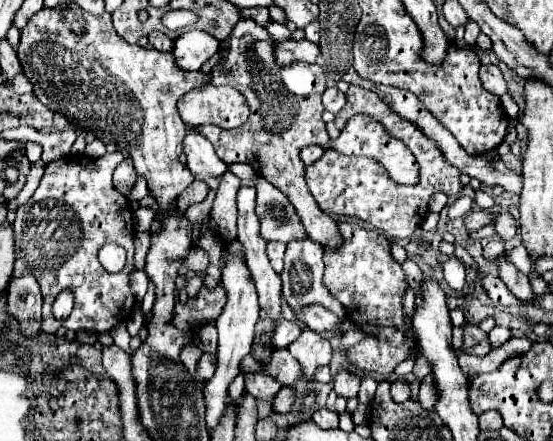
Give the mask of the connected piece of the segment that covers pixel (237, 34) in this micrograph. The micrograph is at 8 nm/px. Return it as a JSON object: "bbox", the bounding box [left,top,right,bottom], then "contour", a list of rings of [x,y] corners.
{"bbox":[197,19,341,247],"contour":[[[241,19],[233,27],[231,35],[221,41],[221,53],[223,61],[210,72],[213,77],[211,85],[235,87],[241,95],[245,95],[251,113],[239,129],[219,129],[209,125],[197,127],[197,131],[213,143],[215,153],[227,165],[247,163],[255,169],[257,175],[265,177],[279,191],[283,191],[299,213],[299,219],[303,221],[303,227],[313,241],[325,247],[337,247],[341,243],[337,223],[317,207],[313,195],[307,189],[303,161],[299,159],[299,147],[311,143],[323,145],[323,149],[331,147],[339,153],[339,145],[335,145],[335,141],[329,141],[325,123],[321,119],[325,71],[319,71],[321,67],[311,63],[291,63],[281,69],[275,67],[271,57],[273,41],[269,39],[265,27],[257,25],[253,19]]]}

